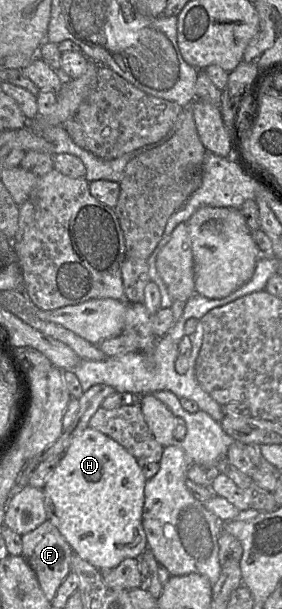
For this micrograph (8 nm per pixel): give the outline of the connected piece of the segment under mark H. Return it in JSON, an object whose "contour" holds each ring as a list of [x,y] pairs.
{"contour":[[[88,426],[80,435],[74,438],[65,453],[61,456],[59,464],[53,473],[48,477],[45,486],[42,489],[44,493],[44,507],[47,519],[59,530],[61,535],[71,546],[74,553],[100,571],[113,569],[117,567],[124,559],[138,558],[148,548],[147,538],[142,526],[144,488],[146,482],[147,479],[137,463],[137,458],[131,455],[123,446],[114,441],[112,438]]]}

